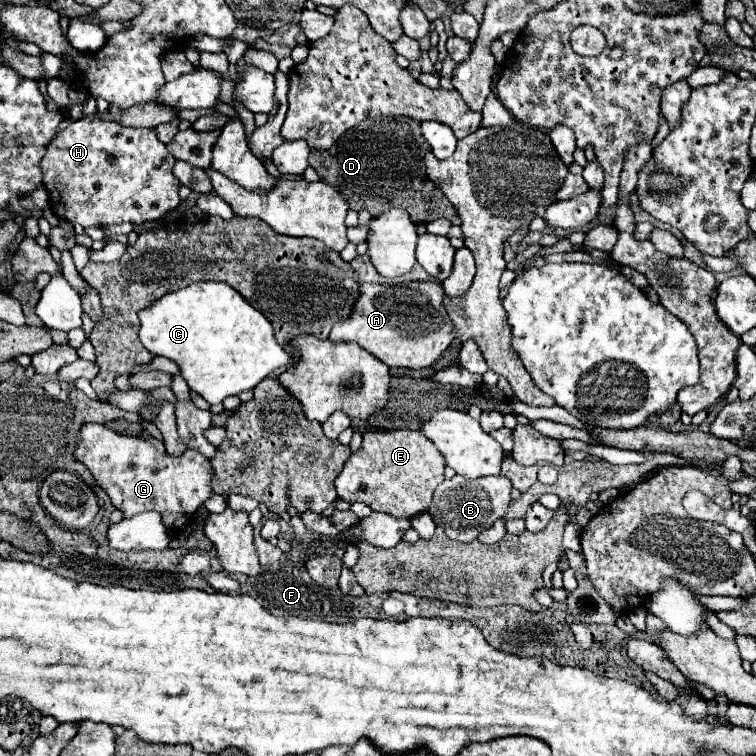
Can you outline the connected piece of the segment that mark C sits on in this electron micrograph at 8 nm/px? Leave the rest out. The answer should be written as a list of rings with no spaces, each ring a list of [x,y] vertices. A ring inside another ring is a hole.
[[[197,282],[183,290],[169,292],[163,298],[155,300],[149,308],[139,312],[141,328],[139,340],[153,356],[165,356],[173,360],[187,386],[203,396],[209,404],[219,404],[227,396],[235,396],[243,390],[253,390],[269,372],[285,370],[291,364],[291,358],[277,344],[273,336],[273,326],[269,320],[257,312],[251,304],[243,300],[243,296],[229,288],[225,282]]]

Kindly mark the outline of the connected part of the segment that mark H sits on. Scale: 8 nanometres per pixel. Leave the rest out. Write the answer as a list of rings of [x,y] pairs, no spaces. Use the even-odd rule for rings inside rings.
[[[97,114],[85,116],[71,122],[65,130],[57,134],[53,144],[49,144],[47,154],[41,162],[43,184],[49,192],[49,204],[57,218],[69,220],[73,224],[107,226],[107,224],[143,224],[155,222],[167,216],[179,206],[179,180],[173,176],[173,156],[167,152],[165,144],[157,140],[151,128],[127,128],[117,122],[105,122]]]

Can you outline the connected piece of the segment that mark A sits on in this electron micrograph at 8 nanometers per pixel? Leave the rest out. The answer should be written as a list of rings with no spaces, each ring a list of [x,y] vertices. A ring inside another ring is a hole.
[[[437,282],[361,284],[349,318],[339,320],[329,340],[355,342],[389,368],[427,368],[453,340],[453,322],[443,306],[443,286]]]

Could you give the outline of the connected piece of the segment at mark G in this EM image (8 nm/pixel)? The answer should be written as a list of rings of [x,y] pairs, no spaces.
[[[83,424],[77,438],[77,448],[73,450],[73,458],[93,474],[95,482],[107,492],[111,504],[121,510],[123,516],[135,516],[145,510],[155,510],[161,514],[163,524],[173,532],[183,530],[191,516],[197,512],[197,508],[213,496],[211,462],[197,450],[185,450],[181,456],[169,456],[163,442],[157,438],[141,440],[133,436],[121,436],[101,424]]]

